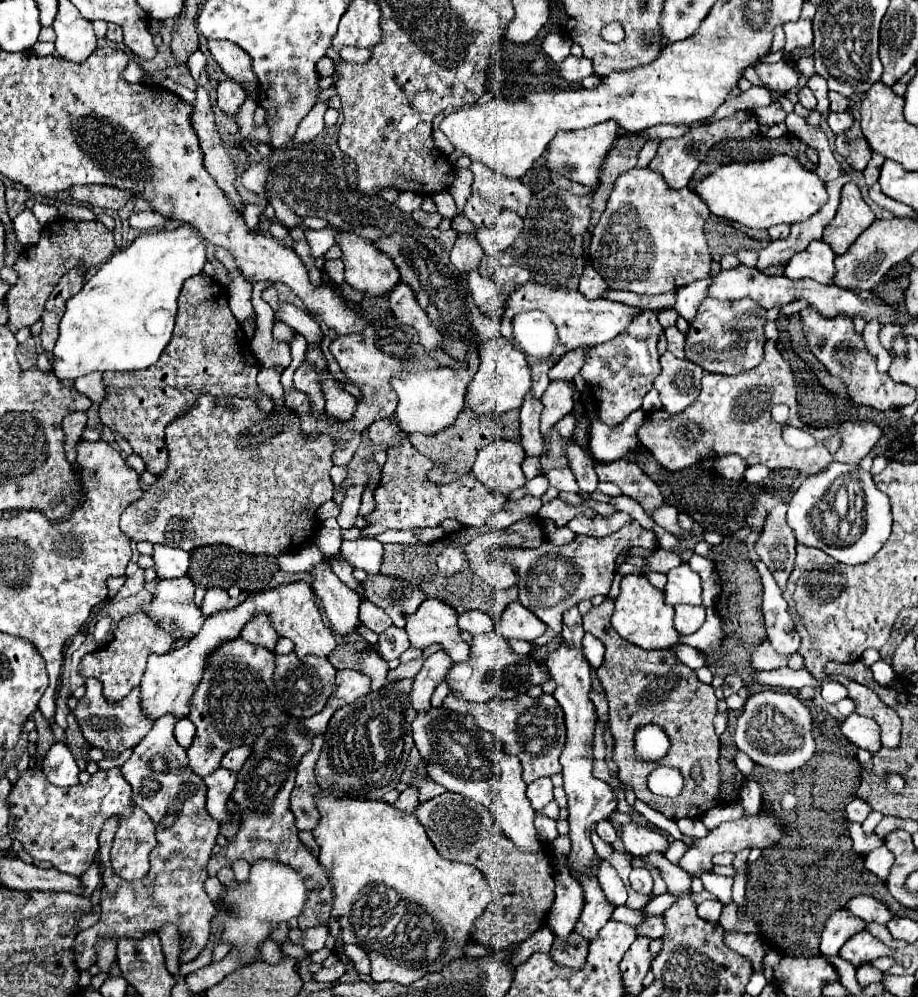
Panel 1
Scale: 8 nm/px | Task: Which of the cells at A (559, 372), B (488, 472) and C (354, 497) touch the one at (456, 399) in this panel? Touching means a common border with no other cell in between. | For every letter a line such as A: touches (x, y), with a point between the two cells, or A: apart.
A: apart
B: apart
C: apart

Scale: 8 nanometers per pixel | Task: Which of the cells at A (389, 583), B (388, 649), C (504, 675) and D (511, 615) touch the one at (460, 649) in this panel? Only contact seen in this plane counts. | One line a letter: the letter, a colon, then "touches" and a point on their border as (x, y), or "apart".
A: touches (413, 612)
B: touches (408, 636)
C: touches (466, 659)
D: apart

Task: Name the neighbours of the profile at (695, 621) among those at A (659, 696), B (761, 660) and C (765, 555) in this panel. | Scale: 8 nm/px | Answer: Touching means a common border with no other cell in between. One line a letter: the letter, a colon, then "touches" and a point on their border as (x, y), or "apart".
A: apart
B: apart
C: apart

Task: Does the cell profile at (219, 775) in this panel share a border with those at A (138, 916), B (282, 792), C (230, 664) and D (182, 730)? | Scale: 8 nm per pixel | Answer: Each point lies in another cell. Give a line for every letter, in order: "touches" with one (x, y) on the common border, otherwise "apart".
A: touches (206, 803)
B: touches (234, 784)
C: touches (211, 772)
D: apart

